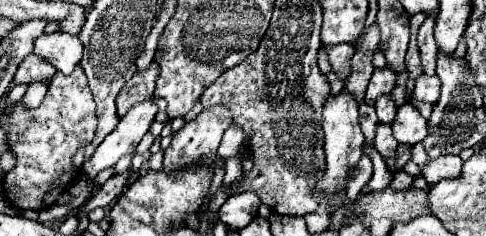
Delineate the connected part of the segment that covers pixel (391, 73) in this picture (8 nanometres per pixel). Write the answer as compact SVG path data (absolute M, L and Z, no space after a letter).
M375 68L373 76L371 76L371 82L367 86L367 94L365 94L367 104L375 104L375 100L381 94L393 92L395 86L397 86L397 74L395 74L395 70L391 70L391 68Z

